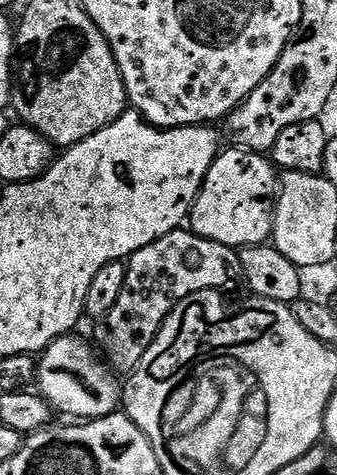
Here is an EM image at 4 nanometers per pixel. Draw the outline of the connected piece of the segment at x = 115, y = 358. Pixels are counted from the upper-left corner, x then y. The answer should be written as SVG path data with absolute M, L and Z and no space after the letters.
M189 228L173 229L168 235L148 243L140 251L136 251L126 261L126 278L120 291L120 299L116 299L112 311L104 315L95 325L93 344L111 370L118 375L128 375L144 359L144 351L152 347L160 327L168 319L168 315L188 295L196 295L200 291L217 289L226 291L229 285L242 281L242 268L238 258L239 250L230 249L224 243L216 243L212 239L204 239Z

